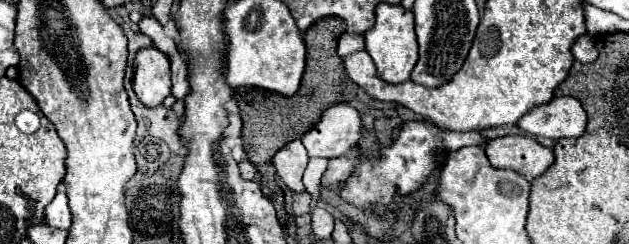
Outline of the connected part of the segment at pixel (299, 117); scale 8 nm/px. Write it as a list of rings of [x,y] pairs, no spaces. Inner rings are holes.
[[[330,17],[314,23],[304,33],[304,43],[308,49],[306,71],[296,95],[284,97],[256,87],[248,87],[248,89],[242,87],[234,91],[234,97],[240,107],[242,123],[244,123],[242,139],[244,139],[246,153],[276,153],[280,147],[284,147],[292,139],[302,137],[308,129],[312,129],[320,121],[324,109],[334,103],[334,99],[350,101],[356,97],[358,85],[350,81],[350,77],[344,71],[344,61],[336,53],[338,39],[344,31],[346,31],[346,23],[338,17]]]

